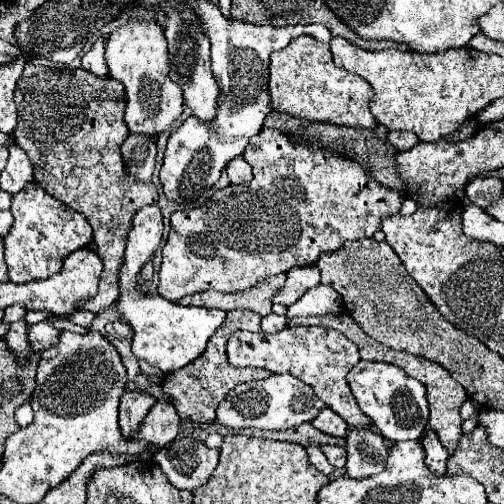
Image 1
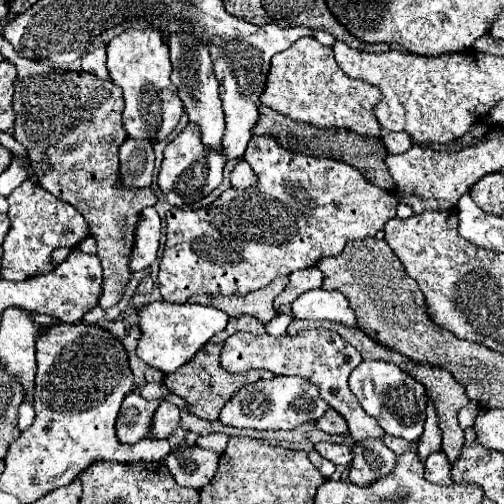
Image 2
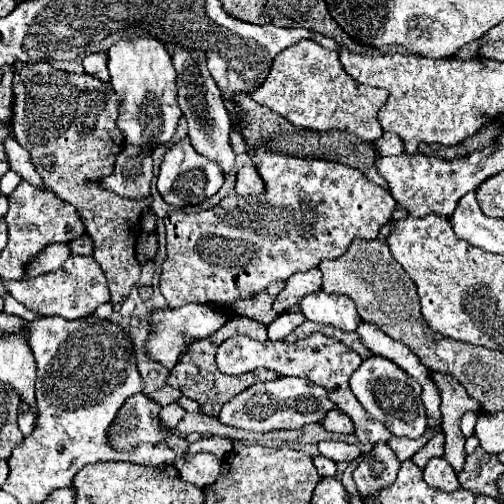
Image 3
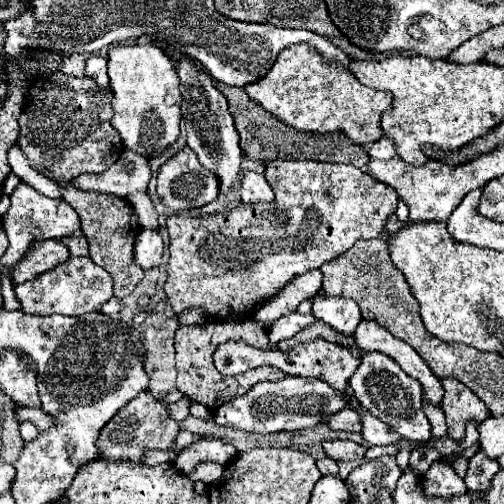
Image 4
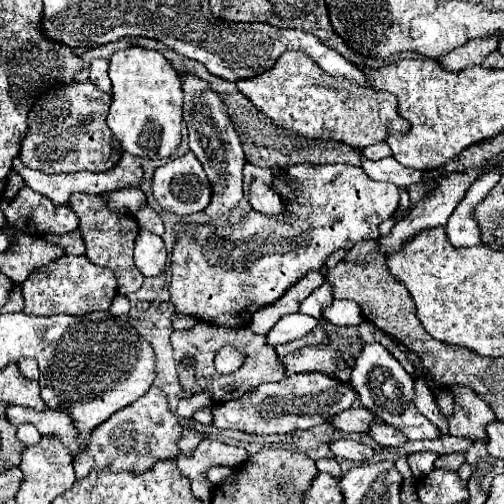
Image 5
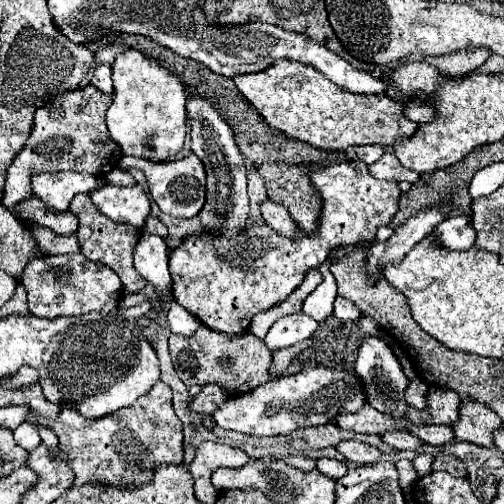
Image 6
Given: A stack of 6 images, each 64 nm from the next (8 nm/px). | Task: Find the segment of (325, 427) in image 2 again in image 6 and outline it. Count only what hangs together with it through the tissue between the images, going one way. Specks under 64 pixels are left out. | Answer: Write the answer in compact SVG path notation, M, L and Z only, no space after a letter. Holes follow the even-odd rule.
M364 406L360 412L344 412L338 414L334 418L336 426L344 428L344 430L352 430L352 432L364 432L364 434L384 434L388 430L404 430L406 422L404 420L394 420L388 414L382 414L378 410L374 410L372 406Z

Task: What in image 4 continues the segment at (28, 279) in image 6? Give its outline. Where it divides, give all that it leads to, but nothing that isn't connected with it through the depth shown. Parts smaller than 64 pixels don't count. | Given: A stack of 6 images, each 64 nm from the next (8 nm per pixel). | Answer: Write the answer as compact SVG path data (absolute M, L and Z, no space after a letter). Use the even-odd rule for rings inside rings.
M70 256L64 264L56 266L50 272L40 274L30 282L14 284L14 294L26 314L82 316L88 312L96 312L104 302L112 298L112 278L102 266L96 266L90 260L90 256L84 256L84 258Z

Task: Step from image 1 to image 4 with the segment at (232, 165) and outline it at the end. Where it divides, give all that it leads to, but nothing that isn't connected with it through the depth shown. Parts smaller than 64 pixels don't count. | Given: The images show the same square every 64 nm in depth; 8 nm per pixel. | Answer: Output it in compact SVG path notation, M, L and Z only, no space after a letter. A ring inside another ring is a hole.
M244 172L242 174L242 186L240 196L244 204L256 204L256 202L272 202L272 190L262 174L258 172Z

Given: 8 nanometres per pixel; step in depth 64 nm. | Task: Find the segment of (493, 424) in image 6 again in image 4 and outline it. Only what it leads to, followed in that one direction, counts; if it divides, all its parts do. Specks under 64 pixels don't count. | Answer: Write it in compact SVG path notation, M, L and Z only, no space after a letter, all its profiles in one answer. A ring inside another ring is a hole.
M442 378L440 382L444 388L444 398L442 398L440 408L446 416L448 436L454 440L462 440L468 420L482 422L490 414L488 414L484 402L476 394L468 392L468 388L462 382L458 382L454 378Z

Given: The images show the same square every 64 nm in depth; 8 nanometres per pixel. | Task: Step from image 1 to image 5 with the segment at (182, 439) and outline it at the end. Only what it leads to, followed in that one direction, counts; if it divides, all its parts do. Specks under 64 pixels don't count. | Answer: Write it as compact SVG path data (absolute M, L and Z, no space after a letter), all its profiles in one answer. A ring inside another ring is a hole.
M222 466L210 468L210 470L206 472L206 480L212 482L212 484L220 484L220 482L224 482L224 480L232 480L230 468L222 468Z

